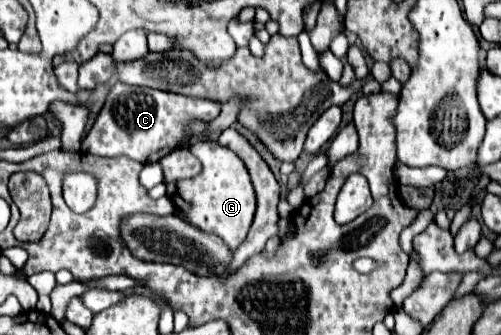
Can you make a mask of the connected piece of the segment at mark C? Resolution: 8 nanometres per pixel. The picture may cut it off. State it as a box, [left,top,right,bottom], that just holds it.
[81,83,221,163]

